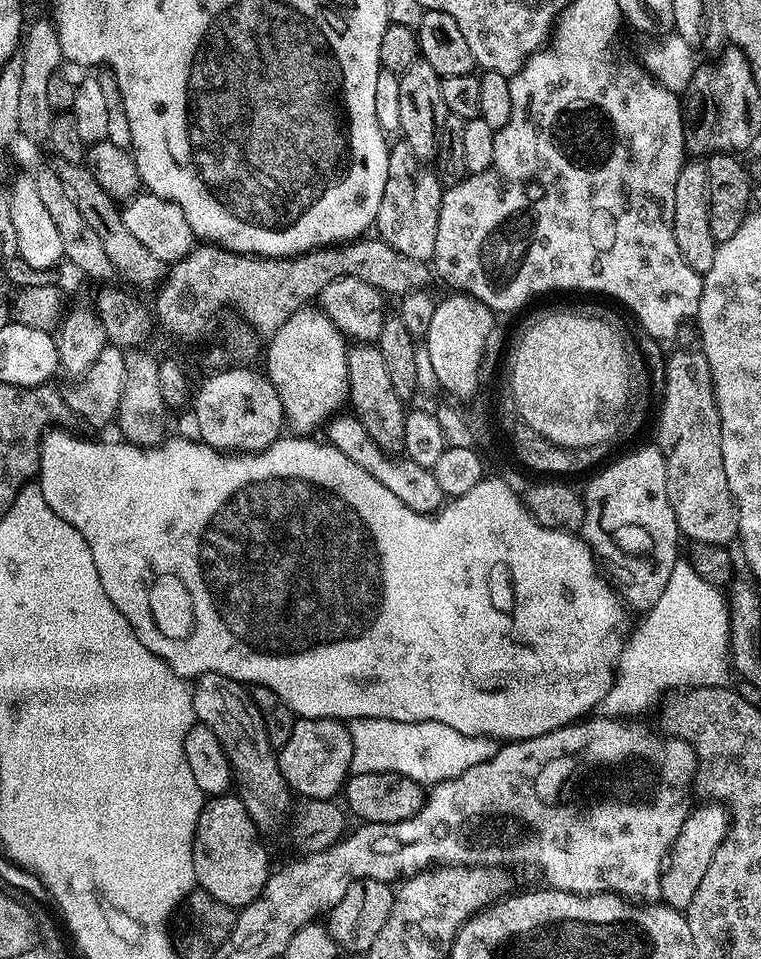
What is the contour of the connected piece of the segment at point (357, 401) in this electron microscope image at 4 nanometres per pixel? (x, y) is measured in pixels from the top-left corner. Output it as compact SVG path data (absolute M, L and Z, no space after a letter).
M357 343L349 347L347 403L350 405L351 415L362 422L362 426L366 426L366 434L374 438L374 442L384 453L403 453L406 442L406 404L394 390L394 382L390 382L390 373L386 370L386 361L379 348L371 344Z

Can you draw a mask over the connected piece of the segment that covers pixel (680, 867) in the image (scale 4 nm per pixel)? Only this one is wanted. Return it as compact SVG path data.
M704 802L701 808L694 809L685 820L679 821L680 832L666 857L658 885L659 899L668 907L677 910L688 909L694 898L694 890L698 890L698 886L702 886L706 866L710 866L718 846L728 832L729 823L730 817L727 811L716 802Z

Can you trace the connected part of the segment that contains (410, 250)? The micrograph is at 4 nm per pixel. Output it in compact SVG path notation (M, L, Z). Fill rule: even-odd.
M403 142L393 143L388 154L386 190L382 190L382 206L374 225L379 239L406 258L425 262L434 254L434 241L438 239L438 214L442 206L444 188L431 167L425 166Z

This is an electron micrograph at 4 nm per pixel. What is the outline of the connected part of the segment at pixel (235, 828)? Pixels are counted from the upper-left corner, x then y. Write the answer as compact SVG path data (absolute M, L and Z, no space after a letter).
M236 794L211 797L200 813L192 843L196 884L214 894L218 902L234 910L245 908L266 886L270 875L268 852L260 841L257 821L253 820L243 799Z

